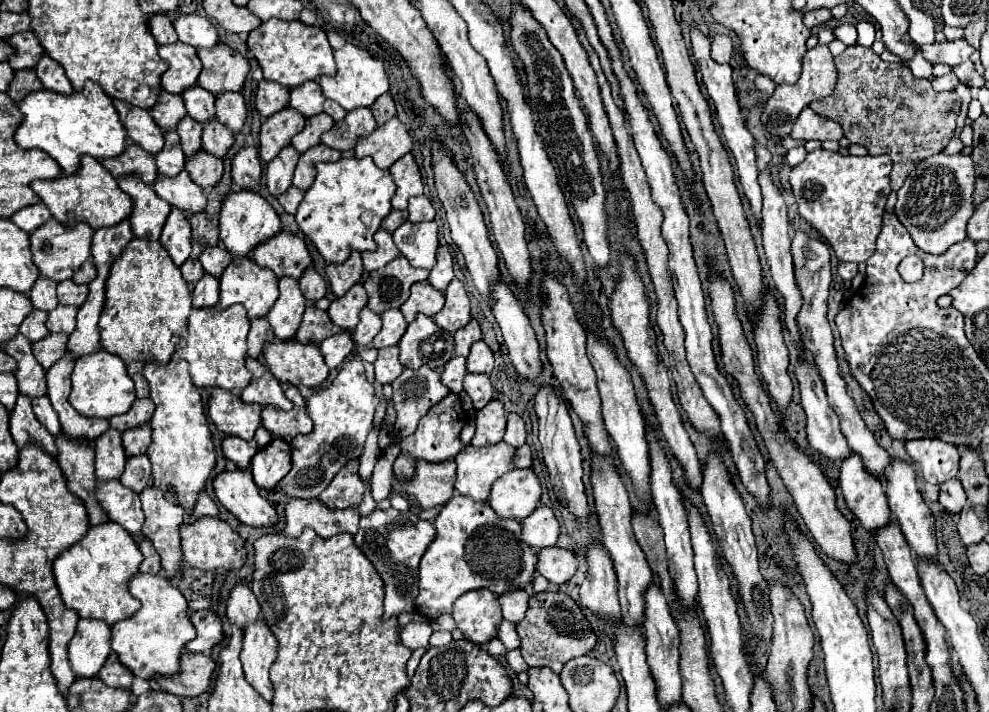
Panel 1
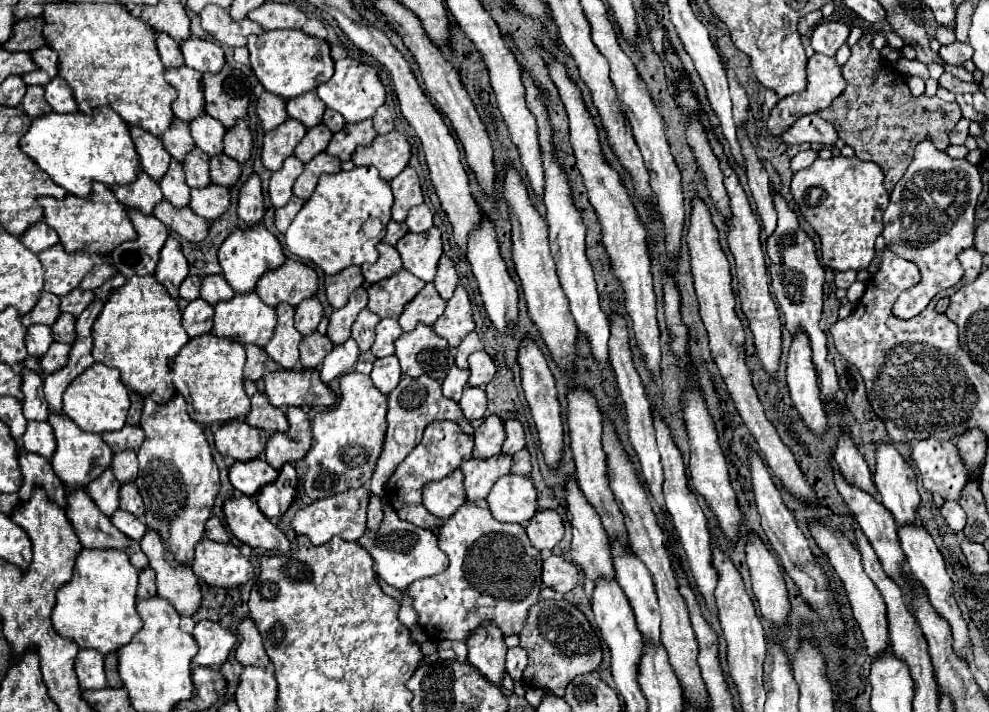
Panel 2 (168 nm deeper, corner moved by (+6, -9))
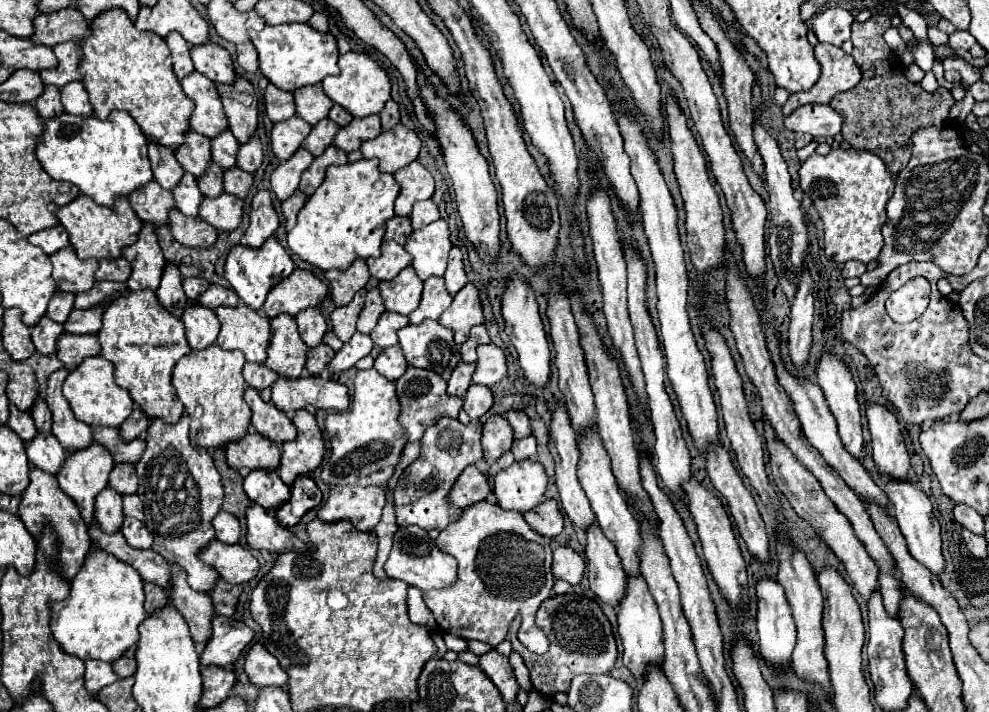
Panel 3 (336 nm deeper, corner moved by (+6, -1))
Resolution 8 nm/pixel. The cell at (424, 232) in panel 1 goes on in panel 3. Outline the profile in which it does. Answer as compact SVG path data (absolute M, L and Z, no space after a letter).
M436 220L408 236L406 250L412 254L412 266L416 274L426 280L430 276L442 276L448 262L448 252L452 250L450 230L444 220Z

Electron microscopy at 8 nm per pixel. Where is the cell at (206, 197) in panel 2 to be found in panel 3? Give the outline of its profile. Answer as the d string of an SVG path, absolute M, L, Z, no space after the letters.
M230 194L218 198L204 198L200 204L200 218L214 226L218 232L232 232L240 226L244 216L244 204Z

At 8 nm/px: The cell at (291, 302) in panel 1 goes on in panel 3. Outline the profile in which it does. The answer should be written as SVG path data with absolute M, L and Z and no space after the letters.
M288 314L274 318L266 366L282 378L300 378L306 364L306 354L308 346L300 340L294 318L288 318Z

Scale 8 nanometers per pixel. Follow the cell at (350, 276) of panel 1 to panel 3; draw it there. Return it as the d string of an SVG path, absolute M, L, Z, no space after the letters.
M356 260L348 270L344 270L344 274L340 274L338 270L330 270L324 276L330 284L332 300L336 306L348 304L354 298L354 294L362 290L370 280L370 272L364 260Z

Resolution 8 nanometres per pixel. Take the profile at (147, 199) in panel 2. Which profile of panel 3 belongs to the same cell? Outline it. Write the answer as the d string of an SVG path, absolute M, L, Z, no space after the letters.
M152 182L152 186L144 186L144 190L138 190L128 200L134 212L144 222L150 222L154 226L168 224L168 212L176 206L174 196L168 190L160 188L156 182Z

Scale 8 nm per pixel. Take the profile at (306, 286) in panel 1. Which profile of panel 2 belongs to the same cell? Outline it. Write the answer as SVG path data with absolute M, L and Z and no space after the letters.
M306 298L304 302L300 302L296 306L296 314L294 314L294 326L300 334L310 334L316 330L318 322L322 318L322 304L318 302L318 298Z

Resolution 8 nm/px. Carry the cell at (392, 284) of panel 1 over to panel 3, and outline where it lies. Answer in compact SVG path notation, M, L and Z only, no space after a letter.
M412 266L404 268L392 282L380 282L380 292L388 312L410 314L420 304L422 280L414 272Z

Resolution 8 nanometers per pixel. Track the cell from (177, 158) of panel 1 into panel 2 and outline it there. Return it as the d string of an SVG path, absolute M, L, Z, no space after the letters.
M172 158L170 160L170 166L168 166L168 172L162 176L162 180L158 182L160 188L162 188L162 194L168 202L172 202L174 206L182 208L188 204L188 194L190 194L190 188L186 186L186 178L184 178L184 170L182 170L182 164Z

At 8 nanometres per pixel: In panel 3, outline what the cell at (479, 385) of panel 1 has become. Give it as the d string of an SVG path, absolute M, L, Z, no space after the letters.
M472 384L464 398L464 410L470 416L470 420L478 420L492 408L492 402L494 402L494 398L492 398L490 388Z

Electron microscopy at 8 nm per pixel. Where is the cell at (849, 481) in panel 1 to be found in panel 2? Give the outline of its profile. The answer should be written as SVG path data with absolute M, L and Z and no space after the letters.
M842 436L838 440L836 452L834 452L834 462L840 468L840 474L844 476L844 480L848 484L858 486L860 490L868 492L870 496L876 496L876 486L874 486L874 476L868 470L866 460L862 458L862 454L858 452L856 444L848 438Z

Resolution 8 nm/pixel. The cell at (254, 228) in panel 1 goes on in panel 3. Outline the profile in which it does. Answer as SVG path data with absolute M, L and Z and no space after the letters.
M268 238L262 248L248 248L248 246L234 246L226 258L226 280L232 284L234 292L244 300L246 306L260 310L268 292L294 270L294 262L288 252L278 244L276 238Z

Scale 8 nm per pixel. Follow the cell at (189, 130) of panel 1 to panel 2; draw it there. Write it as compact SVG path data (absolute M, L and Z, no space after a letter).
M194 146L190 150L190 154L184 158L182 166L184 166L184 174L186 174L186 184L190 188L200 188L210 182L208 162L210 162L210 156L204 154L198 146Z

